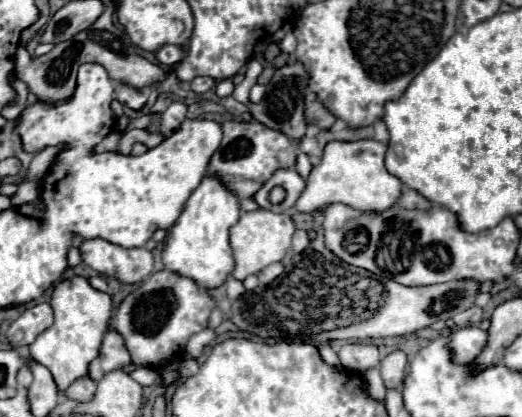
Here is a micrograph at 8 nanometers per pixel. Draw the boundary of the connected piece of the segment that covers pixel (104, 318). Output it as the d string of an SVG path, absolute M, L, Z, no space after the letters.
M73 276L69 280L61 280L51 294L49 300L55 322L51 328L41 332L35 342L29 346L31 358L45 368L51 370L53 380L57 382L59 390L63 392L69 388L69 384L81 376L87 374L89 362L99 354L99 346L103 340L103 334L109 328L109 318L113 312L113 304L109 294L95 290L87 278L83 276Z

